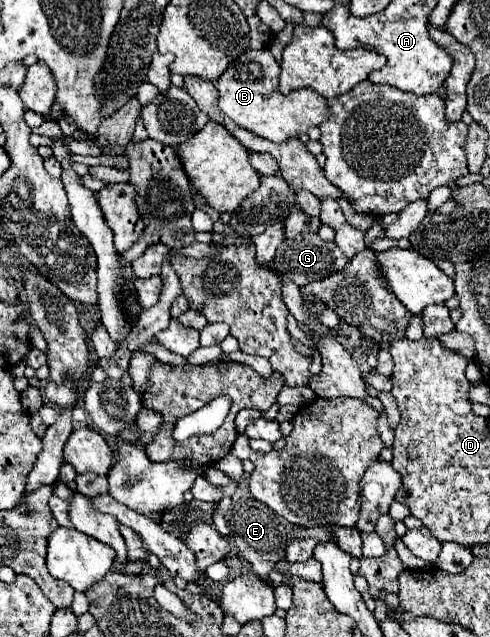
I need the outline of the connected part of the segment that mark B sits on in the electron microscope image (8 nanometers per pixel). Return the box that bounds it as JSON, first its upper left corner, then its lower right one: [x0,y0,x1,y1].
[216,49,330,143]

